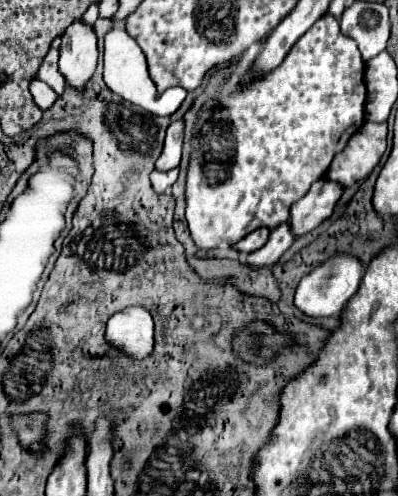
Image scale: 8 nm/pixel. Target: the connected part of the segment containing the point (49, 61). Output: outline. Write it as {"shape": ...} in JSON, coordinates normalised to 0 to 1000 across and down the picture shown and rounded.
{"shape":[[[133,79],[128,87],[128,99],[123,107],[113,111],[98,143],[93,143],[93,155],[103,163],[113,163],[143,192],[158,188],[158,175],[163,175],[163,159],[148,143],[148,131],[143,131],[143,119],[148,119],[148,79]]]}

